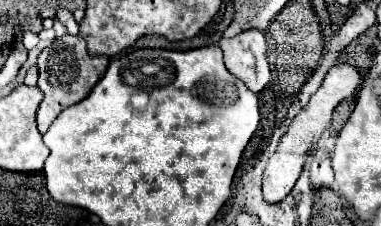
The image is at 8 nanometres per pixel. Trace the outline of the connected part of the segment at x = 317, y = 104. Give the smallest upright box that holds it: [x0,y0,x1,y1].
[263,62,363,204]

